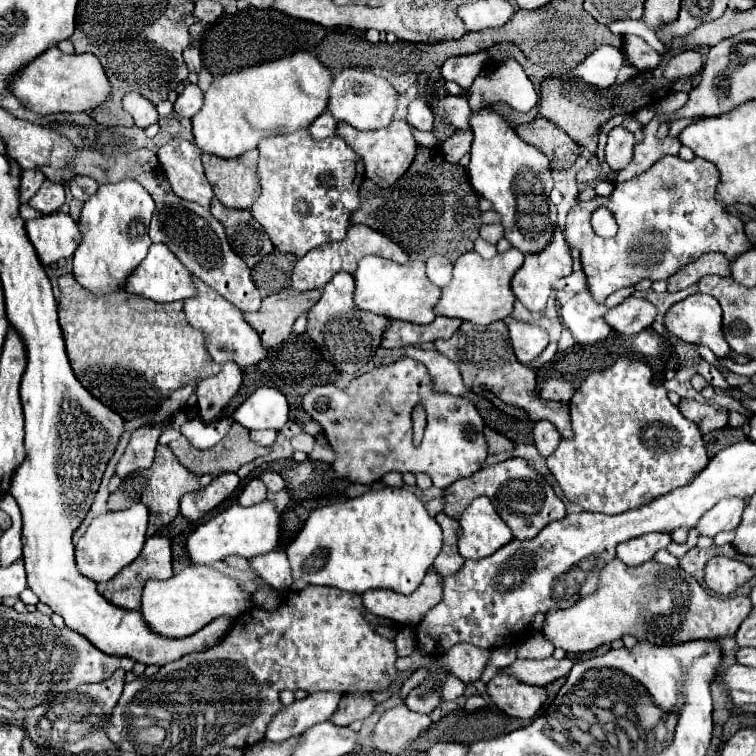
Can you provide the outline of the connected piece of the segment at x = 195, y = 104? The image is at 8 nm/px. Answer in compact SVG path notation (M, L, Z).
M186 85L184 91L178 95L176 103L174 103L174 111L180 117L194 117L196 111L200 111L202 107L202 91L198 85Z

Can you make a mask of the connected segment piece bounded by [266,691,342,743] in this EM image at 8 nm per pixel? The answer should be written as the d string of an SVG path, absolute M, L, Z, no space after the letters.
M322 691L308 695L302 701L294 701L292 705L284 707L282 713L272 719L272 723L268 723L266 739L280 743L304 733L304 729L310 729L316 723L328 721L332 713L338 709L340 699L340 693Z

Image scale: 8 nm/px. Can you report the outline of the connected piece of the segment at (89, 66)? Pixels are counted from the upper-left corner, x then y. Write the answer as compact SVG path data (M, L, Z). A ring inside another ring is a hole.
M52 47L44 51L36 61L28 63L10 83L12 95L30 111L40 113L40 115L50 115L50 113L88 113L102 105L112 93L110 81L98 61L96 55L92 53L82 53L82 55L66 55L58 47Z

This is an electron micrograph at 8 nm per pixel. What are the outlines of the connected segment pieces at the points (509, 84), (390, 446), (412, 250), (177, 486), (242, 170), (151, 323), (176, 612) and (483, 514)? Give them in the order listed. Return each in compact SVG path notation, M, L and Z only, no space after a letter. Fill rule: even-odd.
M508 59L498 67L484 69L476 77L472 87L468 89L468 101L472 111L476 111L484 101L504 101L512 109L528 113L536 105L538 95L520 63L516 59Z
M410 357L398 359L396 363L386 367L376 367L374 371L356 377L346 389L336 389L334 385L316 385L302 397L302 407L306 413L310 413L312 419L320 415L320 425L326 433L326 439L332 445L332 449L338 453L338 459L332 467L338 477L348 477L354 483L376 483L388 471L400 471L400 473L412 471L412 473L428 473L432 477L434 487L446 489L454 481L462 477L470 477L478 469L482 469L488 457L488 445L482 433L484 421L476 411L476 407L464 397L436 393L432 389L426 367ZM420 401L426 407L428 425L420 447L414 447L410 413L412 413L412 407Z
M418 147L408 171L388 189L380 189L366 179L360 187L360 199L362 207L350 217L350 221L364 223L384 233L396 241L410 259L426 261L432 255L444 255L454 263L460 255L472 251L474 241L478 239L476 229L482 227L478 211L480 197L470 185L466 169L444 161L440 147ZM458 201L466 201L470 207L462 223L454 219L454 205Z
M158 445L154 465L150 469L134 472L124 478L120 487L108 497L108 511L120 511L120 509L128 509L128 505L144 503L150 511L148 535L152 535L160 527L168 525L178 515L180 497L190 491L198 491L198 489L200 489L198 477L192 475L184 465L180 465L180 461L174 457L174 453L166 445Z
M252 149L234 159L220 159L216 155L202 153L202 165L208 181L214 187L214 195L226 207L250 209L260 197L258 179L258 149Z
M62 275L58 289L58 323L74 375L126 421L152 417L178 387L220 373L222 365L208 355L202 333L188 325L182 301L154 303L126 291L92 295L72 275Z
M192 565L166 581L158 581L158 579L146 581L140 613L142 619L148 623L148 627L156 631L156 635L182 639L194 635L216 617L222 615L238 617L246 607L250 607L250 603L246 601L244 591L238 587L236 581L232 581L230 577L222 575L212 567Z
M478 497L464 511L460 519L462 535L458 539L458 551L464 559L484 559L496 553L500 547L514 539L508 525L496 513L488 497Z

